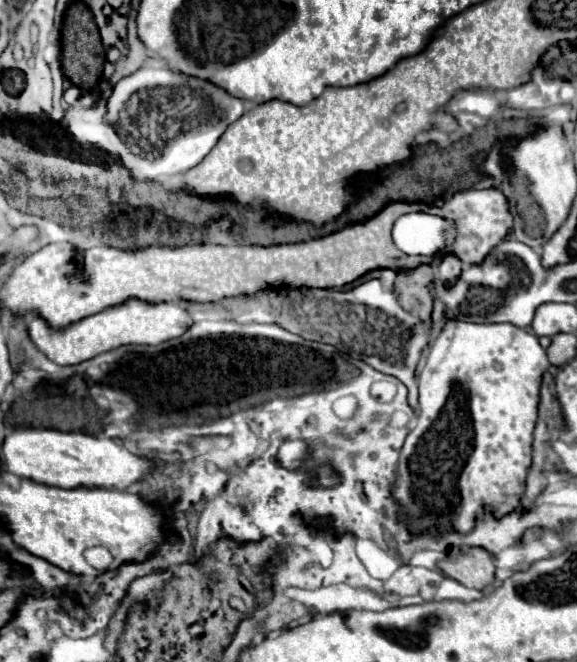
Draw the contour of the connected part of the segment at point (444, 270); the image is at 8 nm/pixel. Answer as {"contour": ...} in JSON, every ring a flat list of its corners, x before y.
{"contour":[[445,256,439,264,439,278,445,286,453,286,459,280,459,274,463,270,463,264,455,256]]}

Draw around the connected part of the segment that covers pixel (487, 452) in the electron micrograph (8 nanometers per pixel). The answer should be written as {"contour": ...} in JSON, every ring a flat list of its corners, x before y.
{"contour":[[455,318,445,322,423,362,425,366,419,374,417,426,407,434,401,448,397,478,391,490,397,504,397,520,405,524,413,536,431,534,439,538,445,532,469,534,481,512,503,518,519,506,523,480,531,466,539,388,551,364,539,338,523,328,509,323,461,322]]}

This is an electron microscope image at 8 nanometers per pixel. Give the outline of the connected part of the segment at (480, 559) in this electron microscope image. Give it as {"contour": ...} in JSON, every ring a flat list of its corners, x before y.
{"contour":[[471,548,469,554,461,554,457,558,449,556,441,562,441,570,445,576,475,590,483,590,495,582,493,556,483,548]]}

